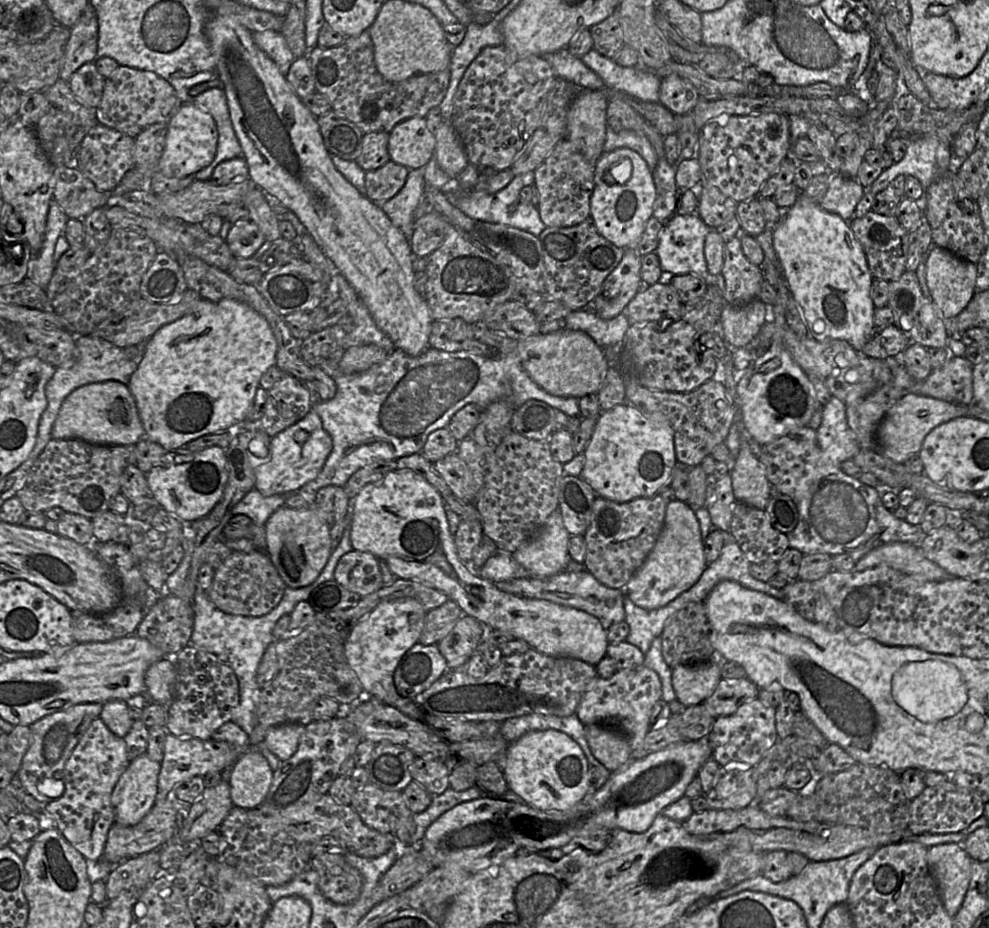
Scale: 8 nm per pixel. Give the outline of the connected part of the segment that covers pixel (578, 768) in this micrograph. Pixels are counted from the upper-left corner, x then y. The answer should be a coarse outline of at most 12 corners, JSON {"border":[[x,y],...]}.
{"border":[[558,730],[524,734],[496,762],[542,811],[590,791],[589,763]]}

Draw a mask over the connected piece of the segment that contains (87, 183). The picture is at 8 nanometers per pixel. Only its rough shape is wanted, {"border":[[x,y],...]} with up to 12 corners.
{"border":[[77,167],[54,169],[54,201],[68,218],[106,207]]}

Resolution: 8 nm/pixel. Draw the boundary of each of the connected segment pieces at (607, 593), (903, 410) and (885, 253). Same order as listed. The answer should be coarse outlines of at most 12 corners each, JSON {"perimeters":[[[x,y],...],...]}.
{"perimeters":[[[586,569],[493,583],[585,611],[605,630],[625,619],[625,590]],[[907,394],[885,414],[876,449],[903,464],[968,405]],[[869,211],[851,218],[874,279],[906,271],[909,232]]]}

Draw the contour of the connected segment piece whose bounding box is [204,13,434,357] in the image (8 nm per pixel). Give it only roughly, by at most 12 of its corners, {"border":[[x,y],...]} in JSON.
{"border":[[235,17],[204,30],[249,178],[394,347],[431,347],[410,241],[335,168]]}

